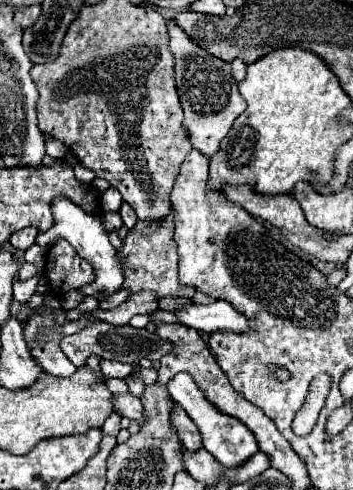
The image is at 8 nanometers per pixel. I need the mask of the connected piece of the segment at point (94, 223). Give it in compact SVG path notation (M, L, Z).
M57 199L57 201L53 201L51 209L53 209L53 215L55 215L55 225L49 231L45 231L45 233L41 233L37 237L37 245L41 245L41 247L47 249L57 237L65 237L75 247L75 251L85 261L89 261L93 265L93 271L95 271L95 281L91 285L87 285L87 287L82 287L81 291L87 293L87 295L91 295L91 297L95 297L97 301L103 301L103 299L115 295L121 289L121 285L123 285L123 269L121 269L121 263L117 259L117 251L109 243L109 235L103 229L101 217L87 215L83 209L79 209L77 205L73 205L69 199Z

